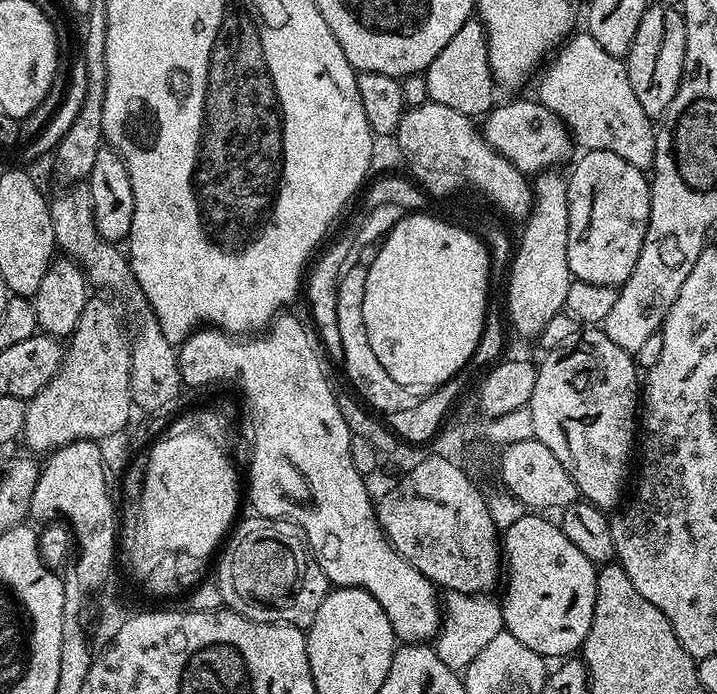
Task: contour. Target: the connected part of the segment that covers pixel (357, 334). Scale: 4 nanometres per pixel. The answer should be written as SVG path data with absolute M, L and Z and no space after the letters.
M362 263L345 267L344 275L340 278L338 286L338 335L342 338L339 359L344 359L344 376L349 380L351 391L373 413L382 414L388 417L400 410L413 409L420 400L421 393L415 388L402 386L402 382L394 382L382 362L374 355L370 347L370 338L366 334L366 321L362 319L362 301L366 299L366 274L367 267Z

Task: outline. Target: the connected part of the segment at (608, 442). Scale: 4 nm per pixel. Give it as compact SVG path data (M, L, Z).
M603 330L585 331L575 342L549 348L543 355L544 361L539 361L536 369L534 394L527 406L533 419L534 437L544 443L558 462L562 462L583 499L601 510L615 509L621 503L620 495L628 480L628 467L631 464L633 467L634 449L638 444L642 376L637 361L633 353L622 350L622 346L614 346Z

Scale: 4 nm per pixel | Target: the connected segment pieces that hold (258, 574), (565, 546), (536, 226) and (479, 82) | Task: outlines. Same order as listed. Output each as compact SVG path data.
M249 516L249 520L241 519L235 525L219 553L220 565L214 582L225 605L254 622L293 624L298 629L308 629L314 622L314 614L318 614L318 606L328 597L330 585L312 557L304 531L291 520Z
M524 514L508 529L502 532L502 556L506 561L506 583L502 607L504 626L507 632L518 638L523 646L536 651L545 658L568 658L579 653L584 640L590 634L590 626L594 618L594 602L596 601L597 565L566 538L559 523L547 520L544 514Z
M549 170L539 173L535 177L532 184L532 210L528 213L526 219L523 221L524 233L521 234L520 240L518 236L518 243L514 248L514 255L510 261L510 271L508 276L508 316L512 319L512 324L516 327L516 332L520 336L532 336L532 338L539 337L540 331L546 326L546 322L550 322L550 318L554 318L554 314L565 311L564 303L566 302L566 293L570 291L570 286L573 282L572 271L568 265L566 258L566 246L568 245L568 227L570 226L570 218L568 217L568 181L562 175L559 176L559 171Z
M473 18L465 22L462 30L458 30L458 34L454 34L454 38L446 42L442 54L438 54L434 62L430 62L427 72L423 75L431 103L450 106L450 110L458 110L458 114L473 118L487 117L497 103L498 85L492 78L488 39L484 25L479 19Z

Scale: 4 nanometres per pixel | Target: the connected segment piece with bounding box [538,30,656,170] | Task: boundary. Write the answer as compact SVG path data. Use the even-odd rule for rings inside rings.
M580 30L556 49L539 73L539 80L540 103L558 114L581 149L606 150L618 154L618 158L626 158L630 166L651 169L656 154L654 120L638 103L634 86L630 86L628 65L621 57L602 50L587 30Z

